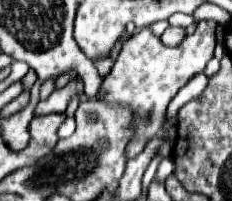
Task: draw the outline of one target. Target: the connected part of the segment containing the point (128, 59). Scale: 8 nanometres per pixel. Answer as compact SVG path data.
M204 19L198 23L196 33L188 35L182 45L166 47L148 29L140 29L122 47L112 71L104 77L100 85L100 99L106 103L118 103L132 111L134 139L130 139L130 143L126 145L128 159L138 155L138 151L142 151L142 147L146 147L146 143L156 137L156 133L162 129L168 103L190 81L190 77L204 71L206 63L214 57L214 45L216 45L214 31L216 31L216 21Z

